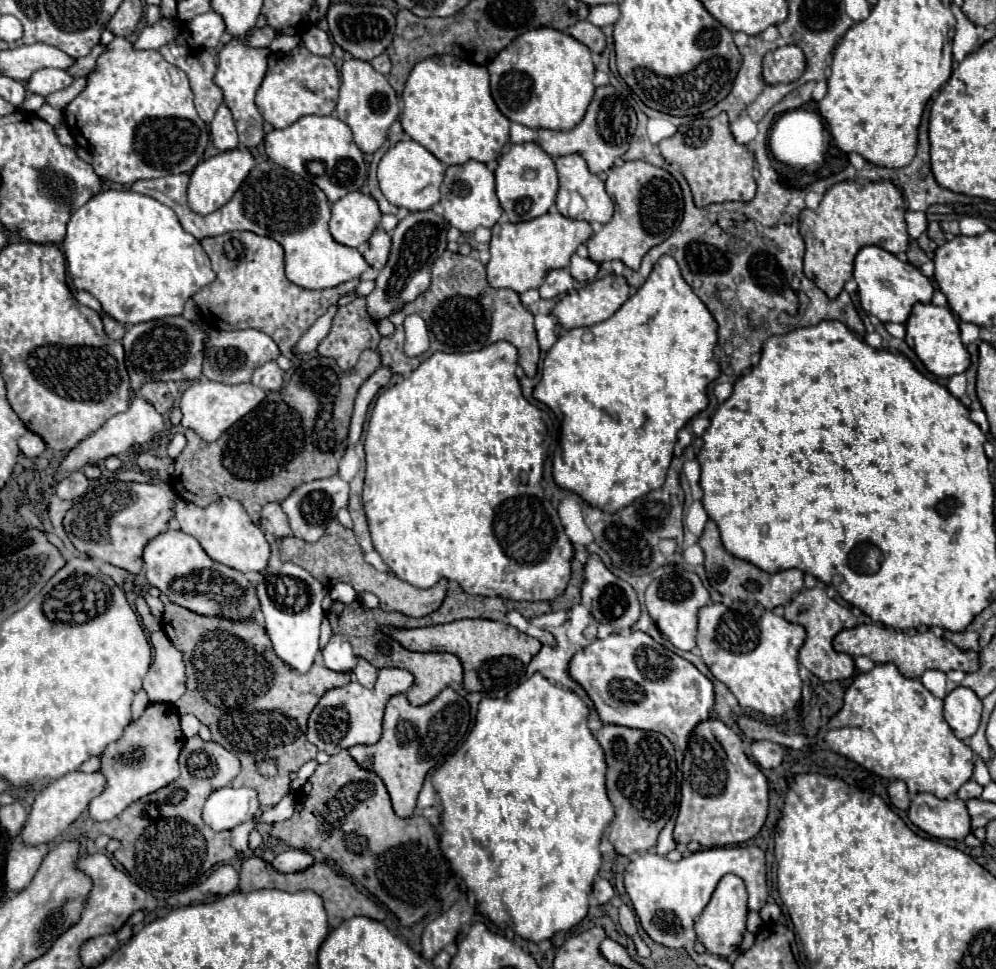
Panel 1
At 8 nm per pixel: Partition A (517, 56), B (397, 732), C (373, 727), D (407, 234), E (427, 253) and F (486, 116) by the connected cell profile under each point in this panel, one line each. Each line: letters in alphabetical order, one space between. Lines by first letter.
A
B
C
D E
F

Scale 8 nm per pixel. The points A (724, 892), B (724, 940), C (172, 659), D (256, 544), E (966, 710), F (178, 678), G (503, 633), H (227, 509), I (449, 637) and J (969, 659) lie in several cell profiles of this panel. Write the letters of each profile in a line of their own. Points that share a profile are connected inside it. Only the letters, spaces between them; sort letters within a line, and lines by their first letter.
A B
C F
D H
E
G I
J

